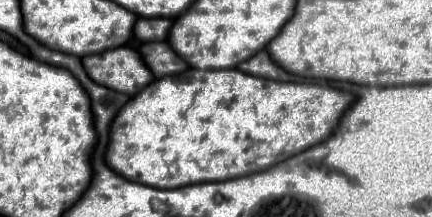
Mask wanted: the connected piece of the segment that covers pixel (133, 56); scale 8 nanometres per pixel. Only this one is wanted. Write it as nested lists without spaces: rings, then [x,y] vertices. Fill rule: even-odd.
[[[117,47],[101,55],[87,55],[81,57],[81,63],[95,83],[125,95],[135,95],[153,81],[151,71],[133,47]]]

